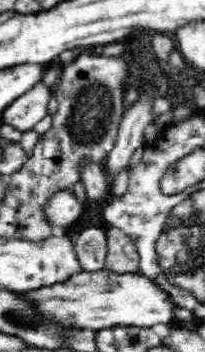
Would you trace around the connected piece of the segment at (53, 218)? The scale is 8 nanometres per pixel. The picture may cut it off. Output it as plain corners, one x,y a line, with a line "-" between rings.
72,189
58,191
54,194
42,207
45,220
55,230
66,231
81,215
83,204
74,197

